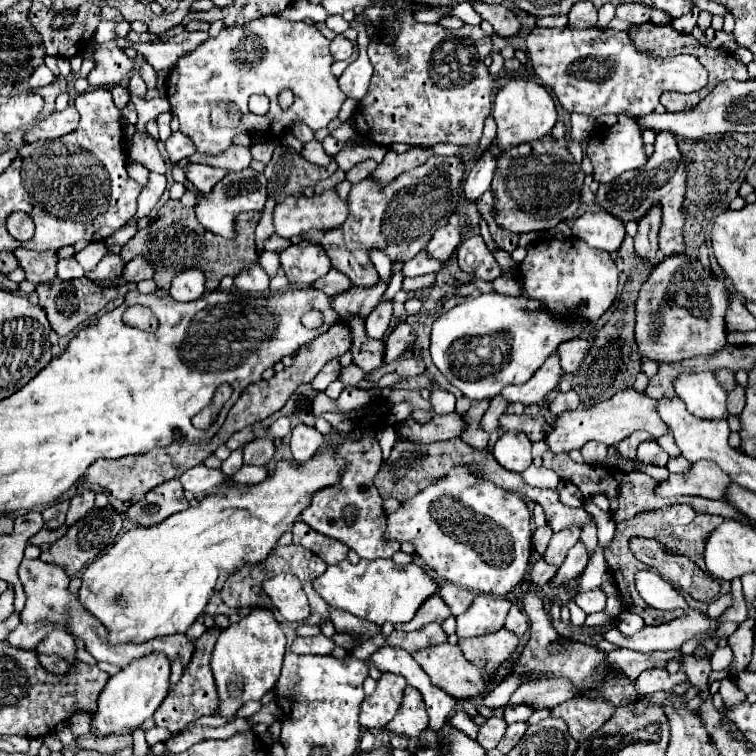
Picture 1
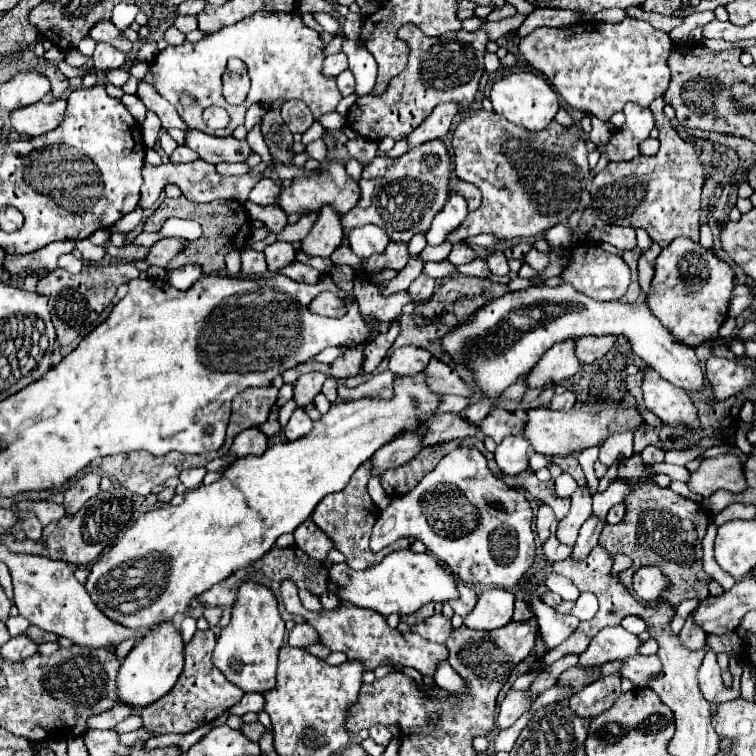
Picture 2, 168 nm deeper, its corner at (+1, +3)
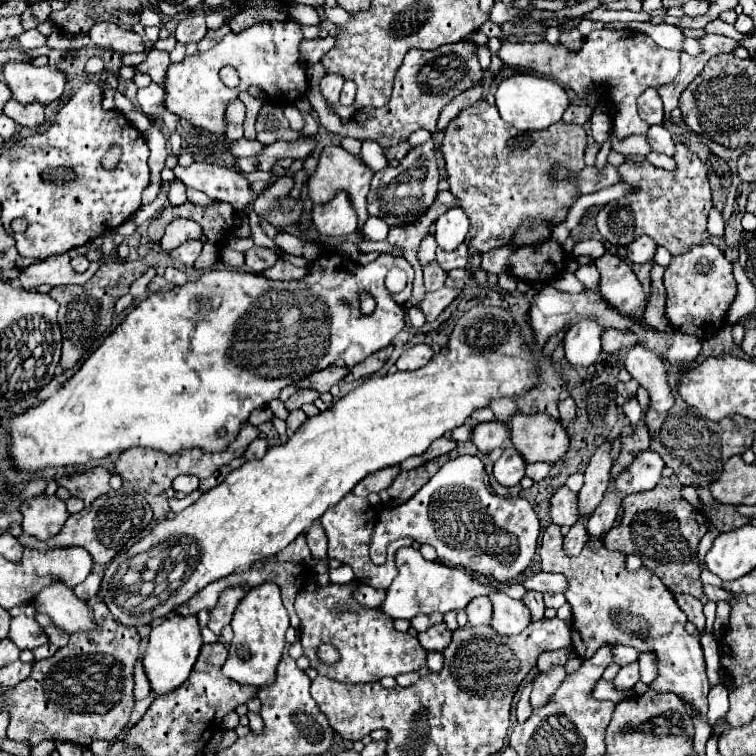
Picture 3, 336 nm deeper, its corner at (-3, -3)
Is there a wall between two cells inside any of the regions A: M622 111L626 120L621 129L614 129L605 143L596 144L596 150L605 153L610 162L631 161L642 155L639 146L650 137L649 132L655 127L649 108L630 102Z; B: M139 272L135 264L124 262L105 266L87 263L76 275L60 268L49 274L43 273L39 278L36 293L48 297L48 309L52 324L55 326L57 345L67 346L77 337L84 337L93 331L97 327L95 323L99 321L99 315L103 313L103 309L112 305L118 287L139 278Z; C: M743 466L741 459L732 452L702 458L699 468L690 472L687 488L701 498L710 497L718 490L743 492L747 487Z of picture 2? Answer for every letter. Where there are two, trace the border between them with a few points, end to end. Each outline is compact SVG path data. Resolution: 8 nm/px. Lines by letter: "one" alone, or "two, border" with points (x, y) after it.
A: one
B: one
C: one

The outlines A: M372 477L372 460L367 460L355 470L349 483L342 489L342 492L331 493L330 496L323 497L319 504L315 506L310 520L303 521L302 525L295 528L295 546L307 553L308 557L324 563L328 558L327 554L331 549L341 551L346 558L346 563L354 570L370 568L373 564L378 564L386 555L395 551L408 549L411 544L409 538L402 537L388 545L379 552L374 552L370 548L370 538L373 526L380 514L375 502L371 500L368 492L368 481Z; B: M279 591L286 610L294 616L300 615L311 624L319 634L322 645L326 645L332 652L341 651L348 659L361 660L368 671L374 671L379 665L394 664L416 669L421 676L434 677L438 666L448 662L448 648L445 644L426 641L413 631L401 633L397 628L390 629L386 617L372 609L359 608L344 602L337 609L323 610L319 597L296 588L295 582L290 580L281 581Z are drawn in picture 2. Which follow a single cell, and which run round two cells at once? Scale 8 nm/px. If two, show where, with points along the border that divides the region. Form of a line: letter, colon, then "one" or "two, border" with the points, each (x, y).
A: two, border (310, 520), (314, 522), (334, 546)
B: two, border (300, 590), (297, 594), (304, 607), (315, 612), (322, 610)

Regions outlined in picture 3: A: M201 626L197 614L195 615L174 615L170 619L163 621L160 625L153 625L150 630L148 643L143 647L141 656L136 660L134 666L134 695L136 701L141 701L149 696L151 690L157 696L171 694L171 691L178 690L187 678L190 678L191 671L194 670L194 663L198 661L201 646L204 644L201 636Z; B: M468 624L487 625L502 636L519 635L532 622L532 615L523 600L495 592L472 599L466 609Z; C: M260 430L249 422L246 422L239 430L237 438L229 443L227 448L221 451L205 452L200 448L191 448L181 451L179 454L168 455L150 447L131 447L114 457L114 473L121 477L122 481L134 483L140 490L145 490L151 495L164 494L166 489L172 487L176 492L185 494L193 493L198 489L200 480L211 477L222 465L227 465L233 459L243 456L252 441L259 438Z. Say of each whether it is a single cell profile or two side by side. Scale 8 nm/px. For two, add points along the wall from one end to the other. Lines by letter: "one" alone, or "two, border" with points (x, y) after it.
A: two, border (141, 655), (144, 673), (152, 689)
B: two, border (489, 596), (488, 599), (492, 606), (490, 625)
C: two, border (200, 479), (193, 474), (183, 473), (179, 474), (172, 481), (171, 486)

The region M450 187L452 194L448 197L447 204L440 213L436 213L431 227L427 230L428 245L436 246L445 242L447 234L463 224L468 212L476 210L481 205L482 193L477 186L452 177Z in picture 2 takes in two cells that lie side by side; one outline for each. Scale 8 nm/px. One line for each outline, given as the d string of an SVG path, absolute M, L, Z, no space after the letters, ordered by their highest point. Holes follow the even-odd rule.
M456 177L450 178L451 192L459 192L465 196L467 200L468 212L472 212L479 208L482 202L482 193L477 186L471 183L466 183L465 181L458 180Z
M452 192L448 197L447 204L443 206L440 213L436 213L431 227L427 230L426 241L428 245L441 245L446 241L447 234L451 230L458 229L459 225L468 215L468 205L465 196L459 192Z

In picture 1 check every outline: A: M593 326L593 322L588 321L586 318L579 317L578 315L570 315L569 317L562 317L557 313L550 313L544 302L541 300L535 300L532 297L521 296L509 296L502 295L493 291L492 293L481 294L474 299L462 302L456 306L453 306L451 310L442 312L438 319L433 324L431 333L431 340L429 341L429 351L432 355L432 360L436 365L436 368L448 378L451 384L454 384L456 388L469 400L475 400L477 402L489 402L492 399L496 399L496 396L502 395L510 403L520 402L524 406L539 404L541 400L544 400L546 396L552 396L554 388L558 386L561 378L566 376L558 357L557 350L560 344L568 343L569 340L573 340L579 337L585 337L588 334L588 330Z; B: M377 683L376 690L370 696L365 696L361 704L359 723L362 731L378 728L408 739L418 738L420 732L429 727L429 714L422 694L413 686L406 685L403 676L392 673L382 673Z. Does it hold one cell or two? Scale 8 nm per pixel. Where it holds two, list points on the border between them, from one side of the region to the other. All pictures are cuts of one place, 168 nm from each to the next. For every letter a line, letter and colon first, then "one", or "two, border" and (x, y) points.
A: two, border (556, 353), (552, 353), (524, 383), (508, 384), (501, 391), (501, 394)
B: two, border (406, 685), (396, 712), (383, 728)

